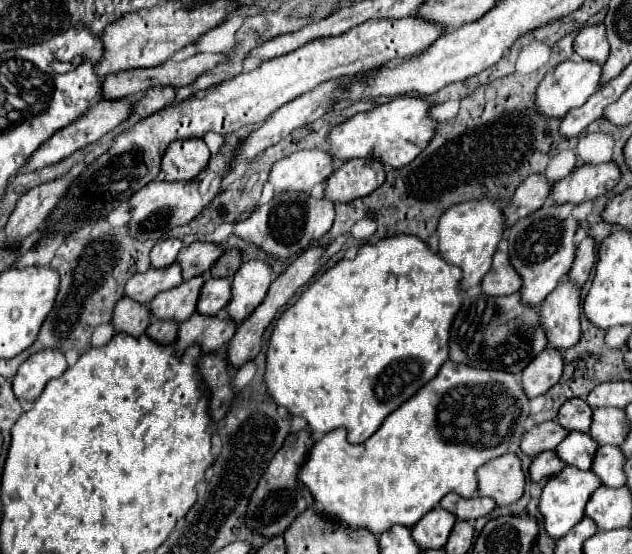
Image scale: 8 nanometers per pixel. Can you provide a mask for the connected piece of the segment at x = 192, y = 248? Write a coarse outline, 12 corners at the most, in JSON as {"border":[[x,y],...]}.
{"border":[[199,241],[181,249],[183,281],[205,275],[221,247]]}

